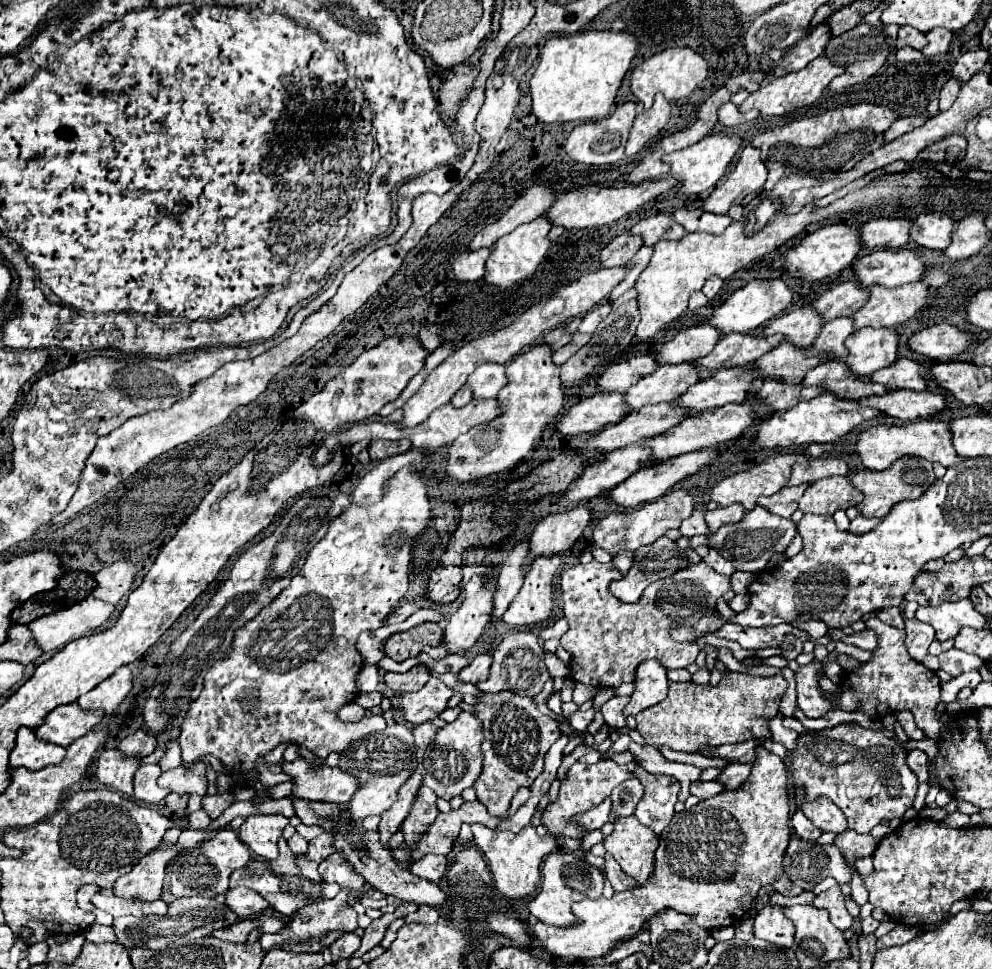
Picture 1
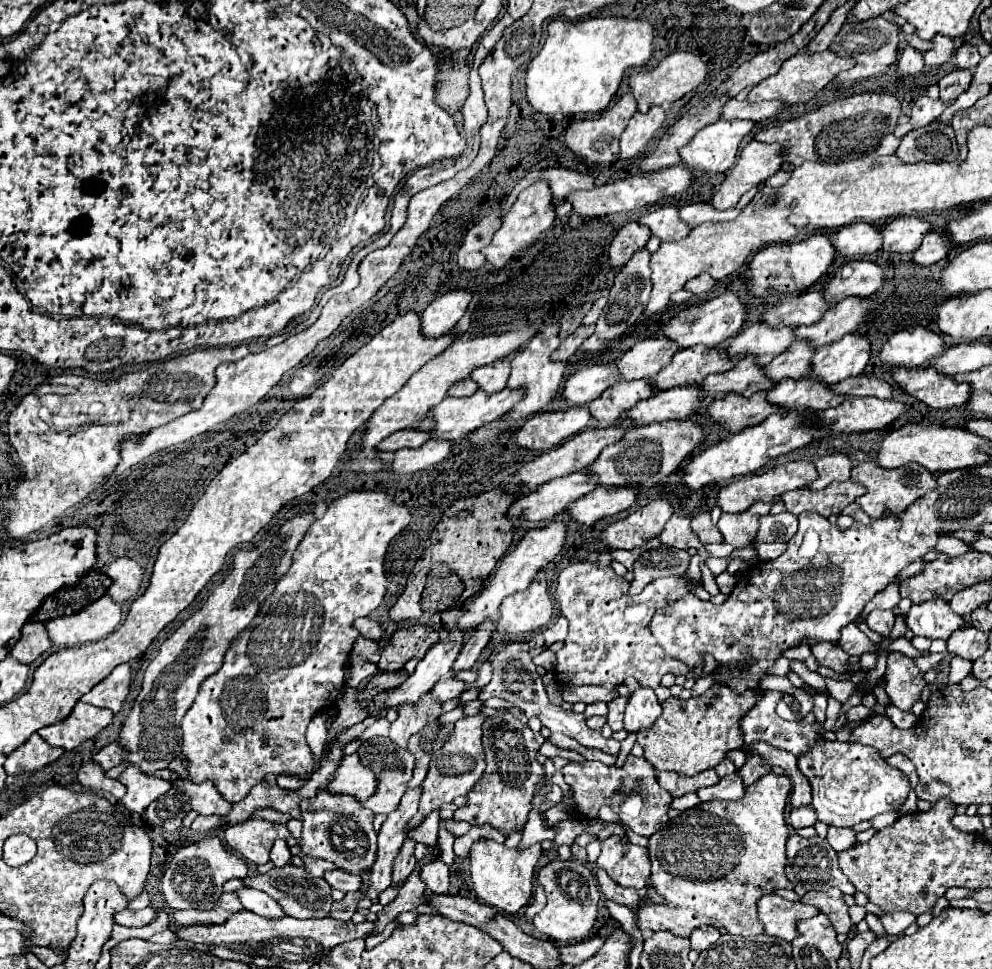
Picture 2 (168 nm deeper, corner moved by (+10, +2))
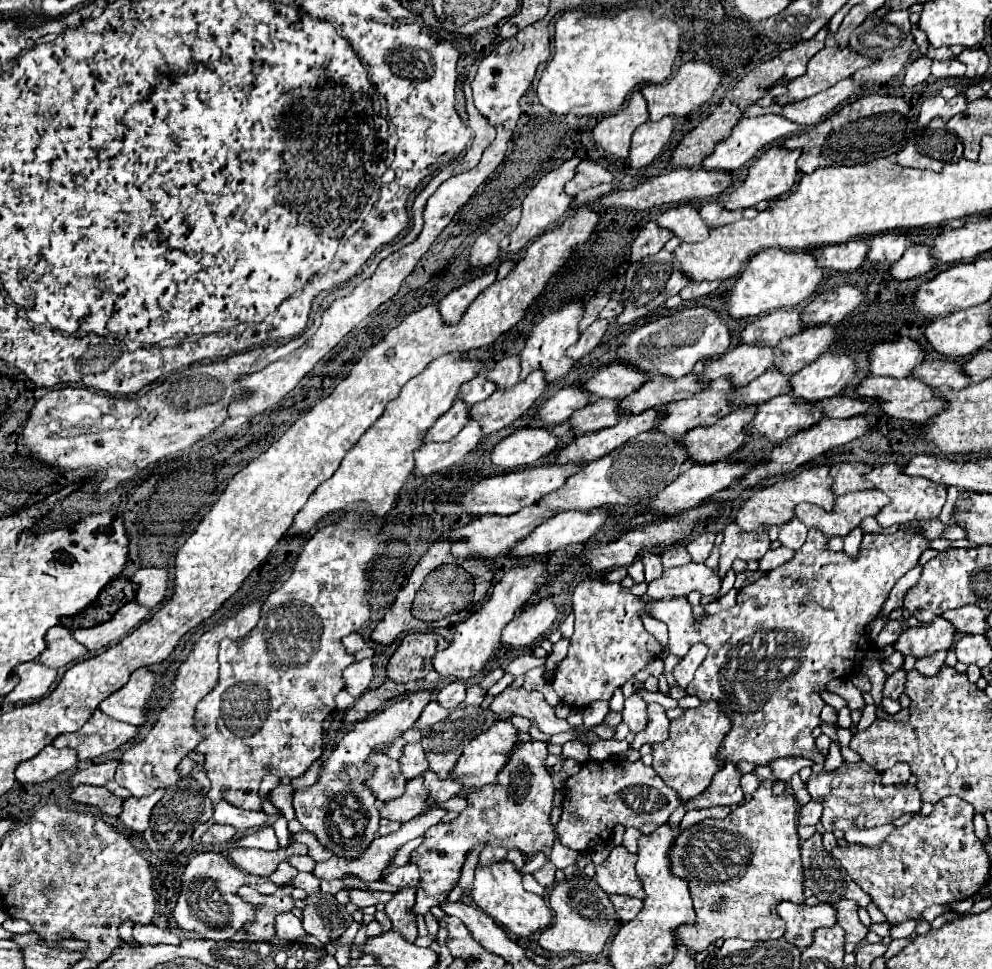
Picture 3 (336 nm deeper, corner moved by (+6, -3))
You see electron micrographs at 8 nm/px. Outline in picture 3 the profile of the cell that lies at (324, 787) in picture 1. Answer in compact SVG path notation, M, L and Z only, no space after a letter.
M375 754L369 760L377 766L377 770L375 770L373 778L369 778L367 786L373 788L373 792L377 794L377 800L387 802L387 800L399 798L403 794L405 782L407 782L399 770L399 762L391 760L385 754Z

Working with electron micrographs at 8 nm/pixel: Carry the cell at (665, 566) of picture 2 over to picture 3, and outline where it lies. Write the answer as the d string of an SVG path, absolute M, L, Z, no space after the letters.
M691 562L673 570L665 570L663 578L649 584L647 594L653 600L689 596L691 592L699 592L701 596L713 596L719 592L719 586L721 580L711 568L707 568L705 564Z

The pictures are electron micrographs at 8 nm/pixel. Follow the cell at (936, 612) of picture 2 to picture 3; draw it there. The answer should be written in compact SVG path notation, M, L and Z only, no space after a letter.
M937 616L929 626L919 626L919 628L907 628L893 648L907 656L909 652L915 658L925 658L931 656L939 650L949 650L955 638L955 630L945 622L941 616Z

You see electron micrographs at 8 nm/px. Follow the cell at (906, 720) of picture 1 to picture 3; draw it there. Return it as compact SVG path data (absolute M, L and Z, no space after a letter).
M897 670L895 674L891 674L891 676L887 678L887 682L885 682L883 696L889 696L889 698L893 698L893 700L899 700L899 696L901 696L903 690L905 690L905 678L907 678L905 670Z

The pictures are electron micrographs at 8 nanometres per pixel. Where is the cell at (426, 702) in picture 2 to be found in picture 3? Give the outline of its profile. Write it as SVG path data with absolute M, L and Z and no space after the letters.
M407 744L405 750L403 750L403 756L399 758L399 764L401 764L401 772L407 780L411 778L417 778L417 776L423 776L427 770L429 770L429 762L425 758L425 752L421 746L417 744Z

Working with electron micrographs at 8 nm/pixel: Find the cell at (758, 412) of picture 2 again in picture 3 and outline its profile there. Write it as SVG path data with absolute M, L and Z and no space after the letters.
M755 406L749 410L731 410L713 426L699 426L685 434L681 444L685 446L689 460L695 464L713 464L731 456L749 438L743 426L753 420Z

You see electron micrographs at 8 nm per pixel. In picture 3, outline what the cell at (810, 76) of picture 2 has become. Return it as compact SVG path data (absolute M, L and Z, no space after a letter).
M825 46L809 60L807 72L787 84L787 94L777 102L797 102L811 98L869 64L871 60L867 56L861 56L851 48Z

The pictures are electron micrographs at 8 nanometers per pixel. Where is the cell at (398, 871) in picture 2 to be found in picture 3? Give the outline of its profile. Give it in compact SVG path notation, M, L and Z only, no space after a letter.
M401 888L391 902L385 904L385 914L393 924L393 930L399 932L407 942L415 942L417 926L415 926L415 890Z

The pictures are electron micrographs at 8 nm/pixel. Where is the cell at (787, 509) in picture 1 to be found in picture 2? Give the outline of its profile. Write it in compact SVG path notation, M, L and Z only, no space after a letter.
M775 497L769 503L757 501L747 511L743 511L743 513L721 513L721 519L719 519L717 527L723 533L725 543L733 545L735 549L749 547L753 537L755 537L755 533L757 533L759 517L767 515L771 511L771 507L775 503L779 503L779 501L781 501L781 497Z

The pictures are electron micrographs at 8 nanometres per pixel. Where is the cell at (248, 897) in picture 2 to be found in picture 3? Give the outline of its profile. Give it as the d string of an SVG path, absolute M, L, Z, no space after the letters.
M285 912L285 914L279 914L277 916L277 938L285 938L289 942L297 940L297 938L303 938L307 936L307 932L303 930L303 924L297 916L293 916L291 912Z

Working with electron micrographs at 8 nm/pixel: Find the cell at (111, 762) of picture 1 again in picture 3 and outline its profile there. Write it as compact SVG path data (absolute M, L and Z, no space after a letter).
M79 786L77 790L73 790L69 794L69 798L73 802L79 804L87 804L87 806L95 806L99 808L103 814L117 818L121 814L121 798L115 798L113 794L109 794L107 788L99 788L99 786Z

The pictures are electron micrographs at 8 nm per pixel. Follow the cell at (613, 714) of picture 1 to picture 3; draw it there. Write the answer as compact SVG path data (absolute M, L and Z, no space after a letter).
M633 694L625 700L623 708L623 722L631 728L631 732L641 732L647 726L647 702L639 696Z

